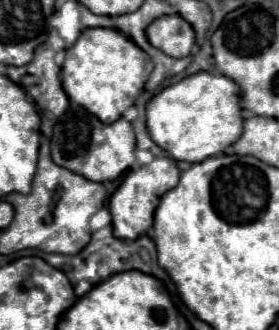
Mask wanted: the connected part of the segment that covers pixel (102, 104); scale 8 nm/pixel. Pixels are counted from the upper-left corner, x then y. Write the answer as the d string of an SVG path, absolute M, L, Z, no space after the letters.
M85 29L81 37L67 49L61 69L61 81L67 97L99 117L103 123L117 121L137 99L143 89L153 63L129 37L115 29Z

